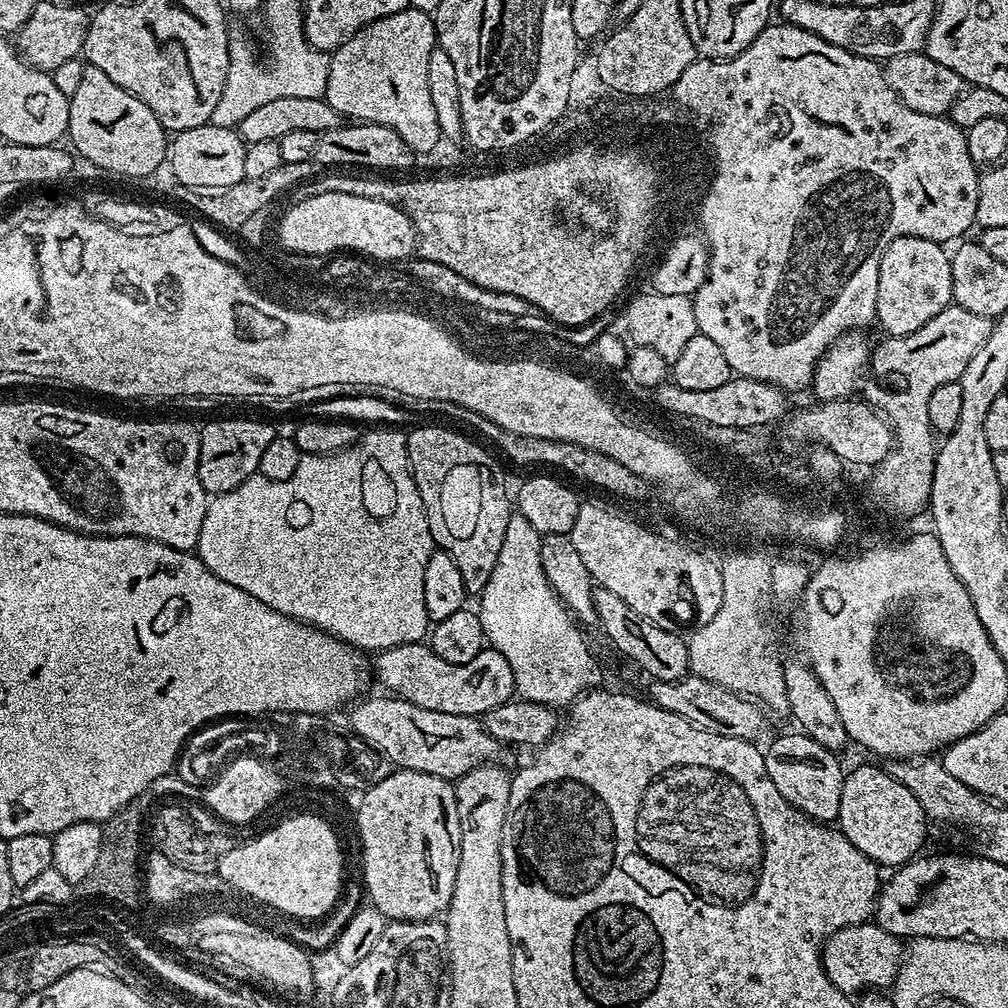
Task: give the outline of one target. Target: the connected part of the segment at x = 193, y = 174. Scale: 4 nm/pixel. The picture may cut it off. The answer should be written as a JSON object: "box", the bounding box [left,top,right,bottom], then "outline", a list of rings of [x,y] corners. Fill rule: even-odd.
{"box":[168,123,247,186],"outline":[[[214,123],[192,127],[190,130],[177,133],[170,142],[168,151],[168,167],[170,166],[174,180],[186,186],[232,186],[244,179],[244,158],[247,145],[241,139],[237,129],[220,127]]]}

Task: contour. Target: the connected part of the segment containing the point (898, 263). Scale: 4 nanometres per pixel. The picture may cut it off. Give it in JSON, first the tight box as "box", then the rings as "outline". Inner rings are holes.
{"box":[876,236,953,336],"outline":[[[903,236],[894,238],[890,246],[882,254],[882,266],[878,270],[878,302],[876,303],[877,325],[881,324],[889,336],[901,336],[918,330],[918,326],[926,326],[934,314],[942,314],[944,308],[953,303],[952,298],[952,261],[949,253],[943,252],[941,245],[934,240]]]}

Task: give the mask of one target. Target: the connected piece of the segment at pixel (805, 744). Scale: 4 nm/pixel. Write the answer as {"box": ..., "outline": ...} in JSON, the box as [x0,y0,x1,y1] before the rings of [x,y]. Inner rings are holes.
{"box":[766,734,846,821],"outline":[[[805,734],[797,735],[780,736],[766,748],[766,774],[770,774],[770,782],[778,786],[778,794],[782,794],[782,798],[786,798],[786,802],[793,804],[799,812],[805,812],[813,820],[835,821],[840,815],[846,775],[845,769],[840,769],[840,756]]]}

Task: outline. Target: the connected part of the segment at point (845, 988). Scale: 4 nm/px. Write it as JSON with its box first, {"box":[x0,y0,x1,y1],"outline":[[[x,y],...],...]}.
{"box":[820,922,901,994],"outline":[[[874,922],[847,924],[845,928],[825,939],[820,954],[826,978],[830,978],[830,982],[834,982],[838,990],[849,994],[891,989],[896,983],[896,975],[900,973],[901,959],[901,937],[882,930]]]}

